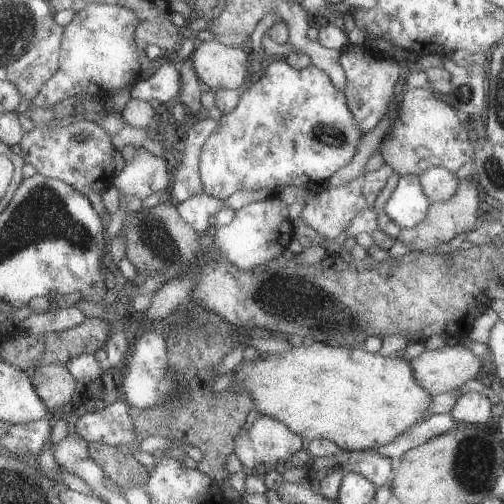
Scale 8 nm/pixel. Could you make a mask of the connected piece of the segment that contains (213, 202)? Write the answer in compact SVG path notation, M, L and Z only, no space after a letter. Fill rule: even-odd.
M202 193L177 206L183 220L197 233L207 234L214 230L212 220L223 207L223 201L223 199L215 199L209 194Z

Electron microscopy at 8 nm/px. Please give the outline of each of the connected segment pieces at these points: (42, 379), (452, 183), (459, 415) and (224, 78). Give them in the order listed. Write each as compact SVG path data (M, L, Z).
M45 363L37 367L32 382L53 416L68 412L69 402L77 392L78 381L65 365Z
M430 167L419 178L424 186L424 192L432 203L450 200L462 182L457 178L457 174L442 167Z
M485 390L461 395L451 410L453 417L461 424L486 426L492 408L487 395Z
M205 42L190 53L199 83L204 89L240 89L249 74L251 54L243 48Z

